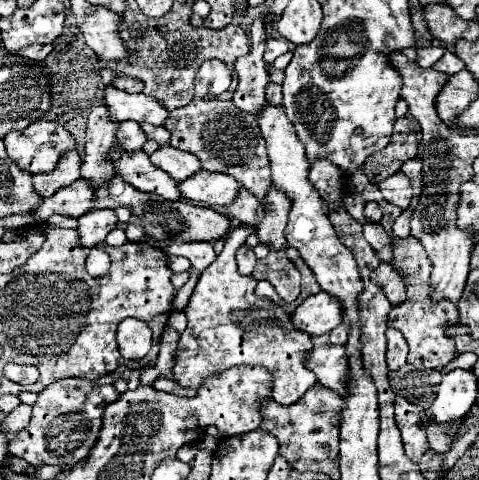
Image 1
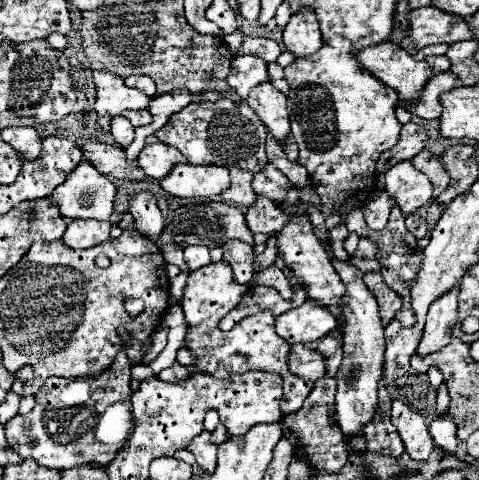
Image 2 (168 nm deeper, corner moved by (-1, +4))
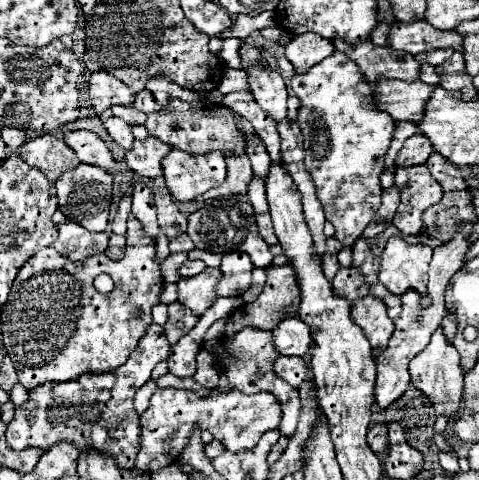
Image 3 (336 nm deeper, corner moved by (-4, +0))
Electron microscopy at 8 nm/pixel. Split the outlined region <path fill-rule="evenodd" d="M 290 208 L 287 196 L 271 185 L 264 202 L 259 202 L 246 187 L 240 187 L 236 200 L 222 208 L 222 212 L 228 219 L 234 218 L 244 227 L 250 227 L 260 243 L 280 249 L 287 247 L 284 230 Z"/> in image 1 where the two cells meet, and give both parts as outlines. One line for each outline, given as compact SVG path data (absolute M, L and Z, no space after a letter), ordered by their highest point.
M271 185L262 205L266 215L256 231L260 243L275 249L287 247L284 230L288 222L288 209L291 208L287 196Z
M240 187L236 200L222 208L222 212L227 215L228 219L234 218L244 227L250 227L253 232L257 231L266 215L262 202L251 195L246 187Z

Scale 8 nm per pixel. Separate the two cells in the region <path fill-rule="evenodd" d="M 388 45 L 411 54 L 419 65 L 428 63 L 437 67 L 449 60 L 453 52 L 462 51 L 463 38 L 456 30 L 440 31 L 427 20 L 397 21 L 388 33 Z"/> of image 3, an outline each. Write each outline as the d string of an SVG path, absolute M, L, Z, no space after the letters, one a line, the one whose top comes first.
M427 20L403 23L397 21L388 33L388 45L412 56L431 50L453 48L462 51L463 38L456 30L440 31Z
M453 48L431 50L429 52L422 52L422 54L416 54L414 57L419 65L428 63L432 64L433 67L437 67L439 64L443 64L443 62L449 60L455 51Z

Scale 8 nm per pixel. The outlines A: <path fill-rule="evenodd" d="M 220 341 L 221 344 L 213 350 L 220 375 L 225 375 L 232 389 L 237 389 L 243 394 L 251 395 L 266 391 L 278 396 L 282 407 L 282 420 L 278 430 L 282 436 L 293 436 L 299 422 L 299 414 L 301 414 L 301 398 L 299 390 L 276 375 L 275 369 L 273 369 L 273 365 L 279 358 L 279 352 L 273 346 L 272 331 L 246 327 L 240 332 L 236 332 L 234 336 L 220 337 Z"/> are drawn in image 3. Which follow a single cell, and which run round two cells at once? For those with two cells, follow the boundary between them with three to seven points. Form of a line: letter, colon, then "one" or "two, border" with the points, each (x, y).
A: one

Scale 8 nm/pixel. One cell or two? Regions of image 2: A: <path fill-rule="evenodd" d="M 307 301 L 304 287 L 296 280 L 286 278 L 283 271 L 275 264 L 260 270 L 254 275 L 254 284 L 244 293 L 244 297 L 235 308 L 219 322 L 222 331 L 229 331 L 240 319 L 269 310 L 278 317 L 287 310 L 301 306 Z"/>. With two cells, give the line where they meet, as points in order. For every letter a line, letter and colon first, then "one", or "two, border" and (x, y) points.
A: two, border (289, 281), (292, 292), (287, 298), (284, 298), (271, 286), (254, 284)

